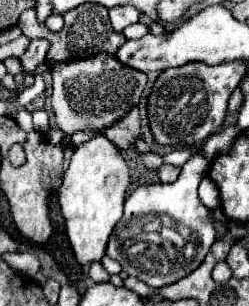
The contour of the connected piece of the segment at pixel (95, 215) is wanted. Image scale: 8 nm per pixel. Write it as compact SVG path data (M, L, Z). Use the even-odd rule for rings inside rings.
M103 133L91 137L87 143L75 149L59 189L59 205L65 217L67 237L79 263L93 263L105 255L109 235L123 217L123 203L129 185L129 165L121 157L117 145L113 145Z

